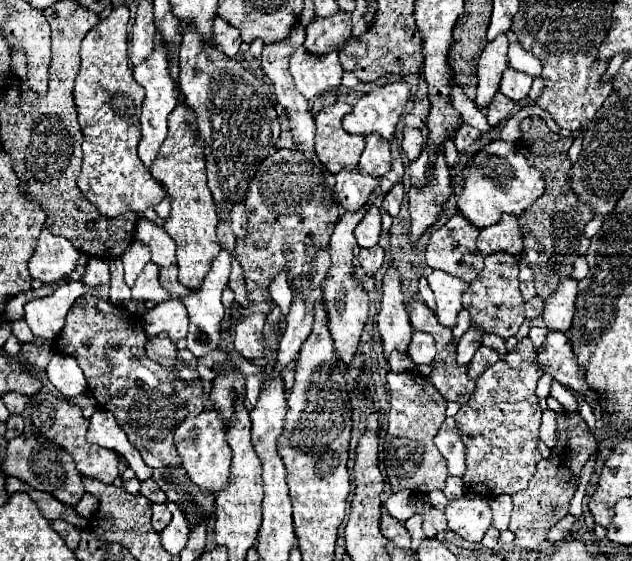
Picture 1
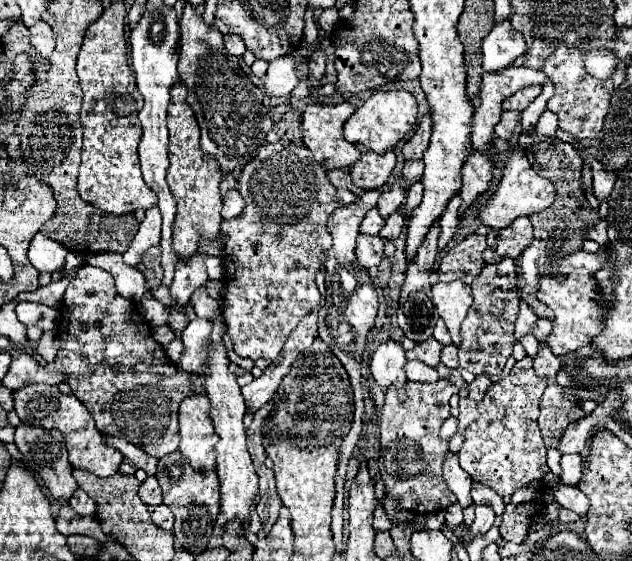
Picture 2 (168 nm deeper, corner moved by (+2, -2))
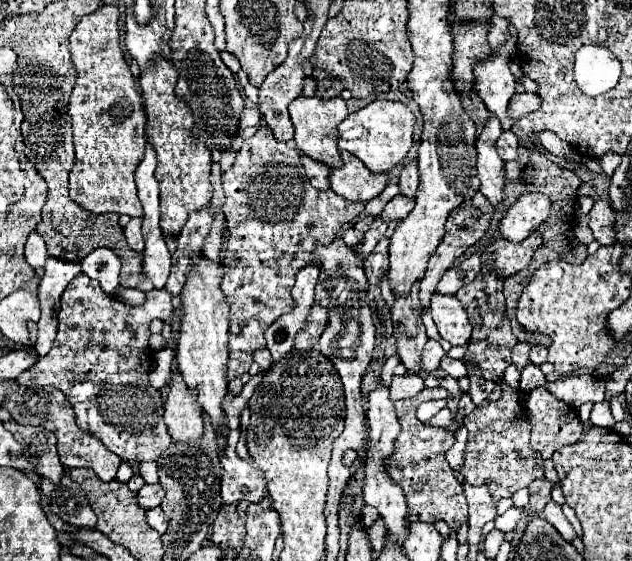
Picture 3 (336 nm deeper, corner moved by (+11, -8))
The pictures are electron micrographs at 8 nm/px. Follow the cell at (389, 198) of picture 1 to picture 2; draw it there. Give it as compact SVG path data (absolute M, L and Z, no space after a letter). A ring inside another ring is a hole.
M396 212L394 216L390 216L390 220L386 220L386 226L382 228L380 238L384 238L384 240L398 238L402 232L402 226L404 226L404 218L400 216L400 212Z

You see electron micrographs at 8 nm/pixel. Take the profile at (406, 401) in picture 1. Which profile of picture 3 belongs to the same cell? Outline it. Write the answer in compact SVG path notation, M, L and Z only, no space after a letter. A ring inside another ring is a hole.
M423 388L417 396L395 402L401 432L397 438L393 458L385 460L385 470L389 470L389 476L403 488L403 494L407 498L407 508L409 508L407 520L415 520L415 522L443 520L447 522L449 528L457 530L459 524L467 522L467 502L465 502L463 486L457 482L457 478L451 472L449 462L445 460L447 450L455 442L455 436L447 428L423 424L415 414L421 402L441 400L447 396L449 392L445 388Z

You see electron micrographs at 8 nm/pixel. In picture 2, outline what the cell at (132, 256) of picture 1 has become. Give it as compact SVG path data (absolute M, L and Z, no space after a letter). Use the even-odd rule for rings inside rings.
M154 206L150 210L146 210L146 218L140 222L138 234L136 234L136 238L132 240L130 248L124 254L126 264L136 266L140 262L142 252L152 248L152 246L156 246L158 242L160 242L160 212Z

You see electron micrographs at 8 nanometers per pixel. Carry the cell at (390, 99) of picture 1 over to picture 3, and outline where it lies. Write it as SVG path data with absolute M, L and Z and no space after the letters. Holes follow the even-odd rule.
M375 100L365 108L349 114L339 124L337 144L341 150L355 154L371 172L389 172L395 164L399 164L409 148L411 148L411 134L415 126L415 116L403 102L391 100Z

